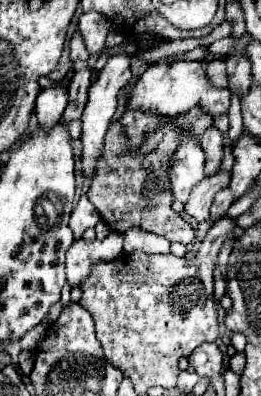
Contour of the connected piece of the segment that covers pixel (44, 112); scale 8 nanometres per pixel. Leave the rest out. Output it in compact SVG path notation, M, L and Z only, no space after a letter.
M54 86L54 88L44 88L38 98L36 98L36 118L38 126L42 130L54 128L62 120L62 112L66 108L68 96L66 96L66 86Z

